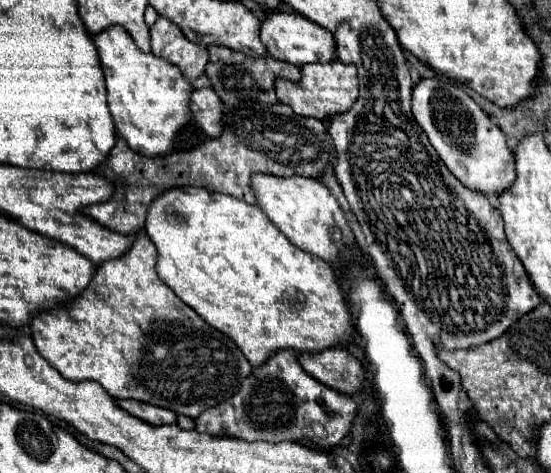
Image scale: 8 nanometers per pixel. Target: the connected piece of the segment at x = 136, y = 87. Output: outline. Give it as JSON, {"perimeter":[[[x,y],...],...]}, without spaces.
{"perimeter":[[[107,27],[95,35],[91,35],[101,69],[105,73],[107,81],[107,105],[115,123],[117,133],[127,141],[127,145],[133,147],[133,151],[143,153],[147,157],[167,155],[173,147],[173,139],[177,131],[189,123],[193,117],[193,123],[201,127],[209,137],[219,135],[219,119],[221,119],[221,107],[219,97],[211,87],[207,89],[193,89],[191,85],[179,75],[177,67],[171,67],[167,61],[155,57],[153,53],[143,53],[131,39],[131,35],[123,27]]]}

